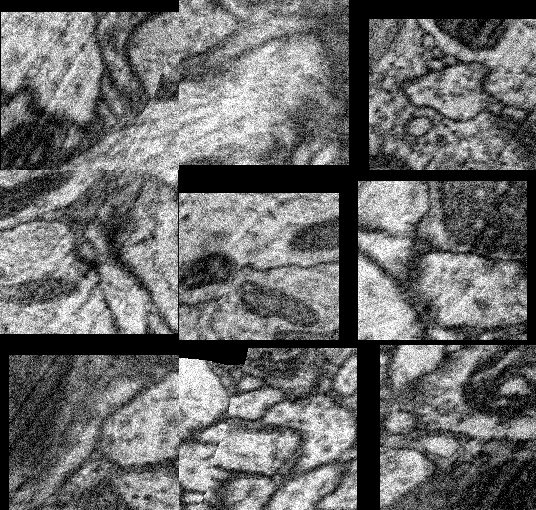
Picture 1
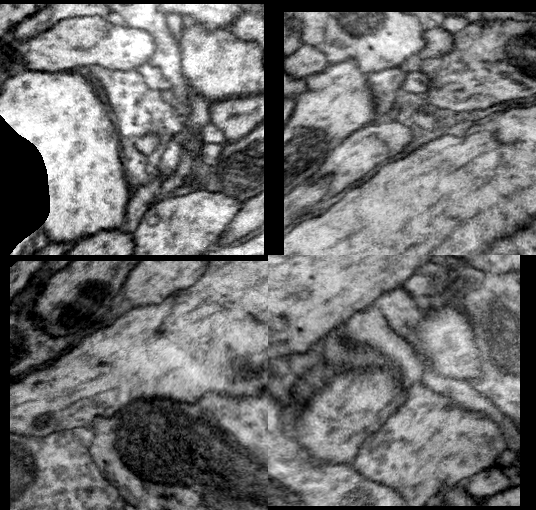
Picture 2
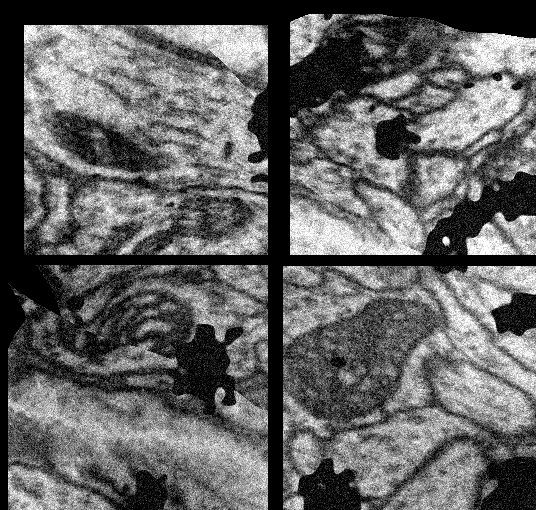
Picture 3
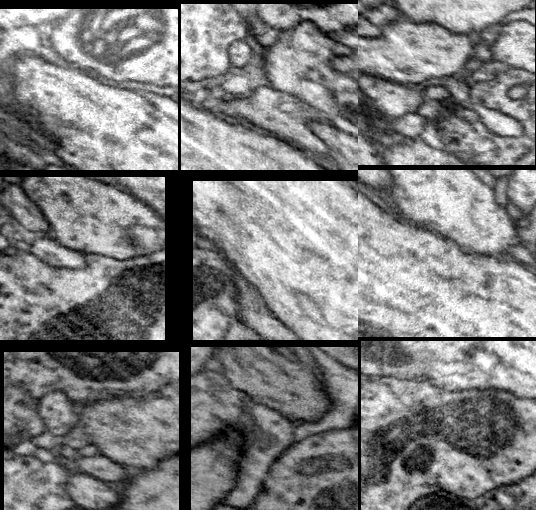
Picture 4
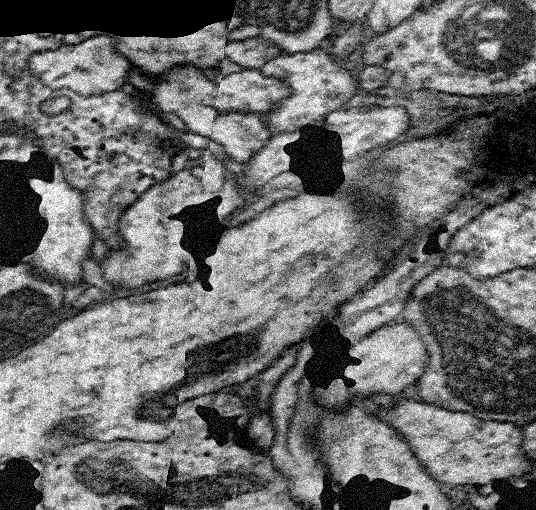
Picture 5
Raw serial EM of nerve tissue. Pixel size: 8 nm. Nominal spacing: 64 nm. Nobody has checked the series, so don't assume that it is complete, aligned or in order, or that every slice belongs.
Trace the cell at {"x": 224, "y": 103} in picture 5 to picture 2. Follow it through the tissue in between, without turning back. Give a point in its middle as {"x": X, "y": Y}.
{"x": 222, "y": 67}

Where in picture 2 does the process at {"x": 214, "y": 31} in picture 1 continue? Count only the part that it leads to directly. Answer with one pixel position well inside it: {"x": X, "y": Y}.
{"x": 175, "y": 233}

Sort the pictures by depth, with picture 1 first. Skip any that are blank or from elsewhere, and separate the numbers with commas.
1, 5, 3, 4, 2

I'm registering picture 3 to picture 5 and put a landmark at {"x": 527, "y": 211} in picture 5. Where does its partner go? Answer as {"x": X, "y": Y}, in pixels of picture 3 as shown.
{"x": 54, "y": 491}

